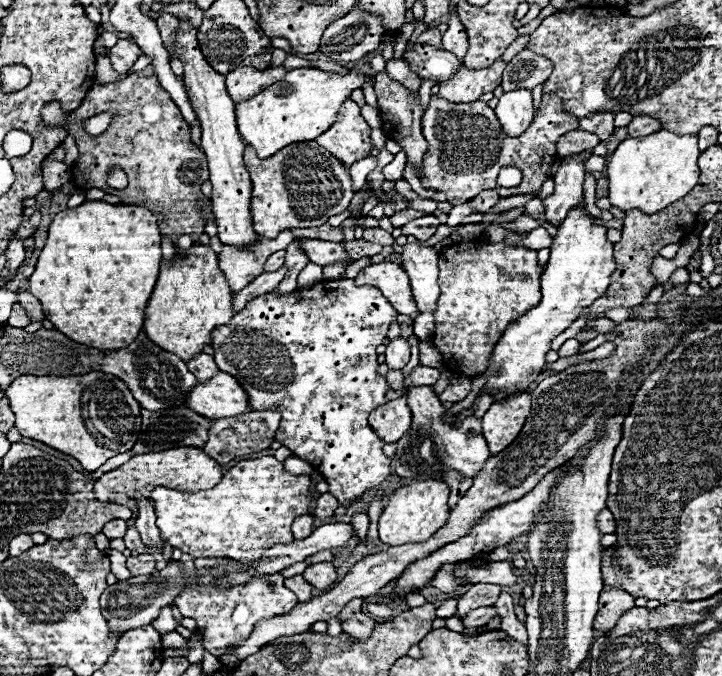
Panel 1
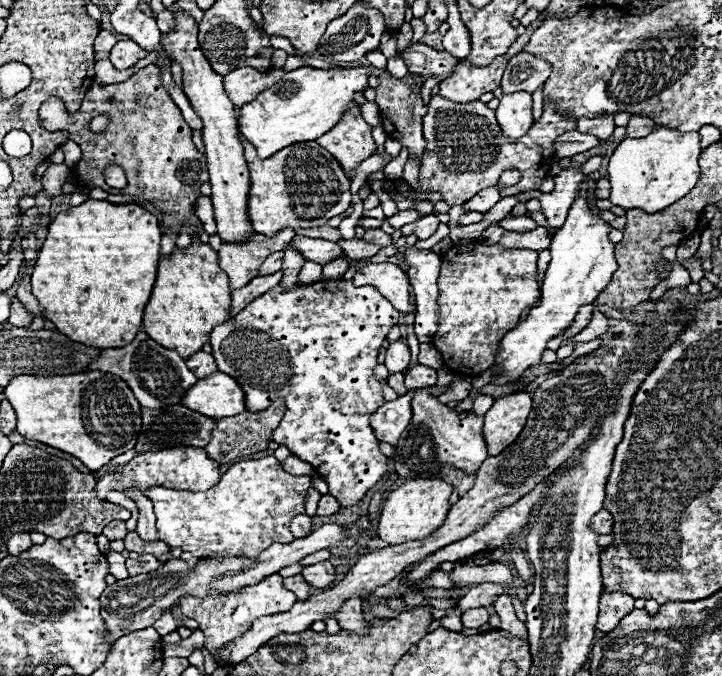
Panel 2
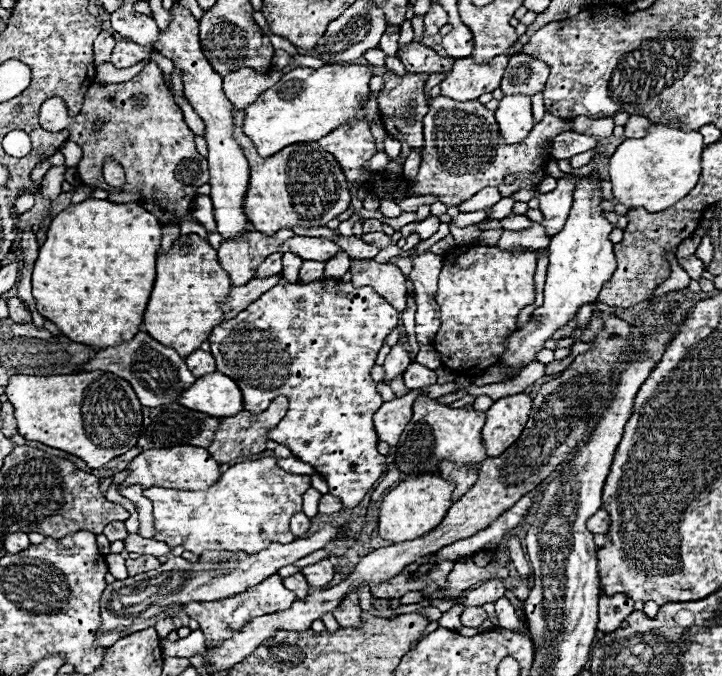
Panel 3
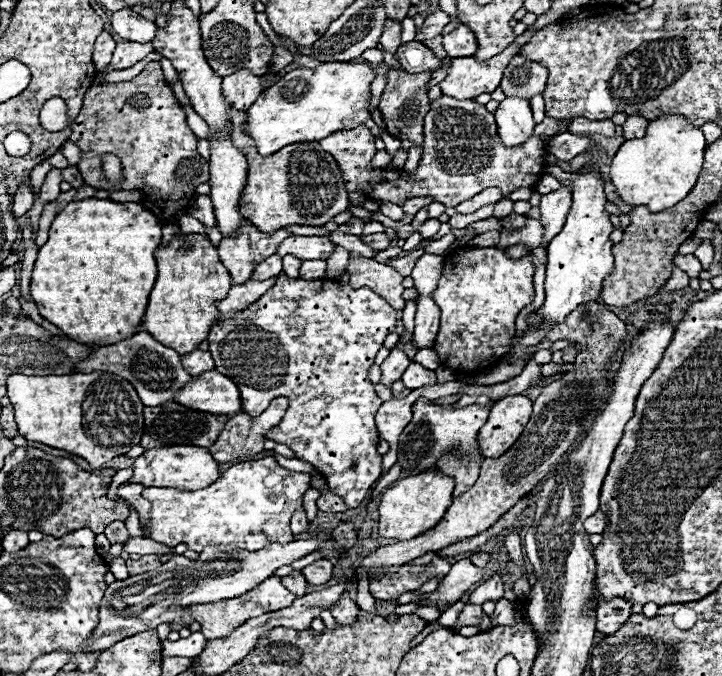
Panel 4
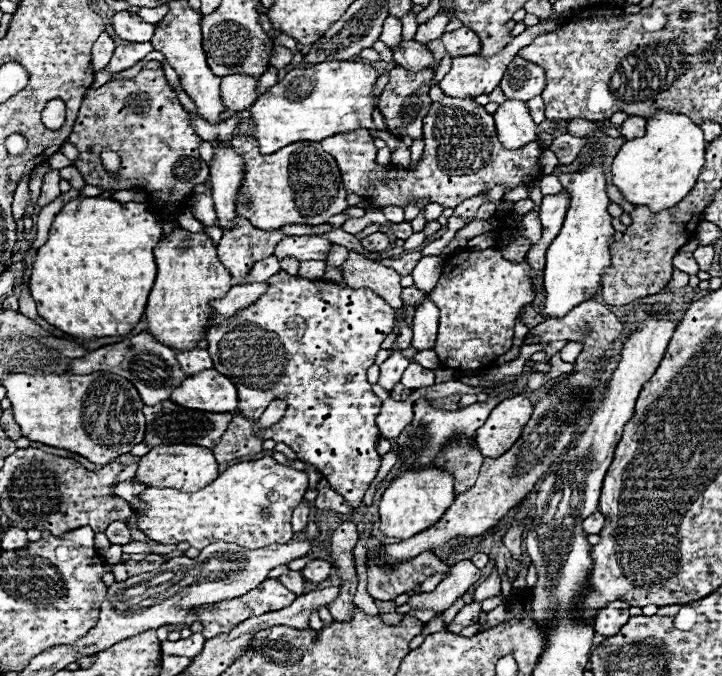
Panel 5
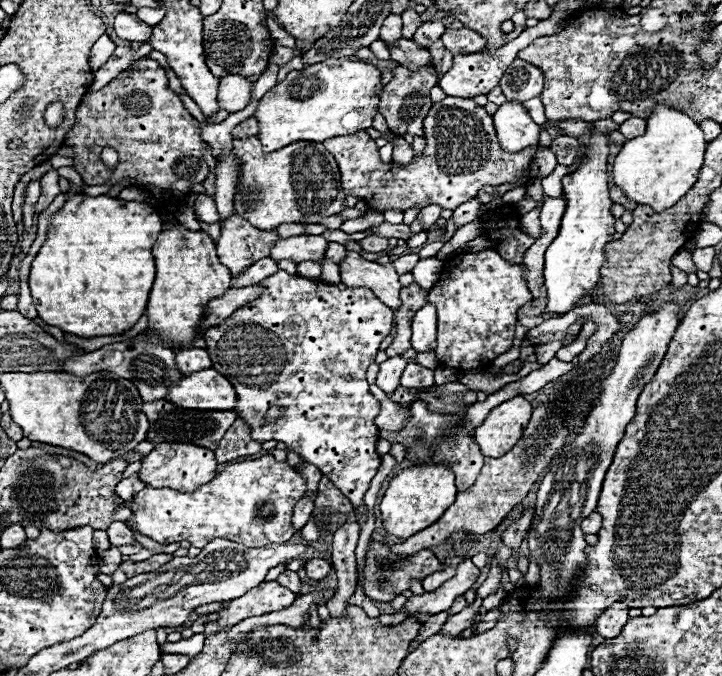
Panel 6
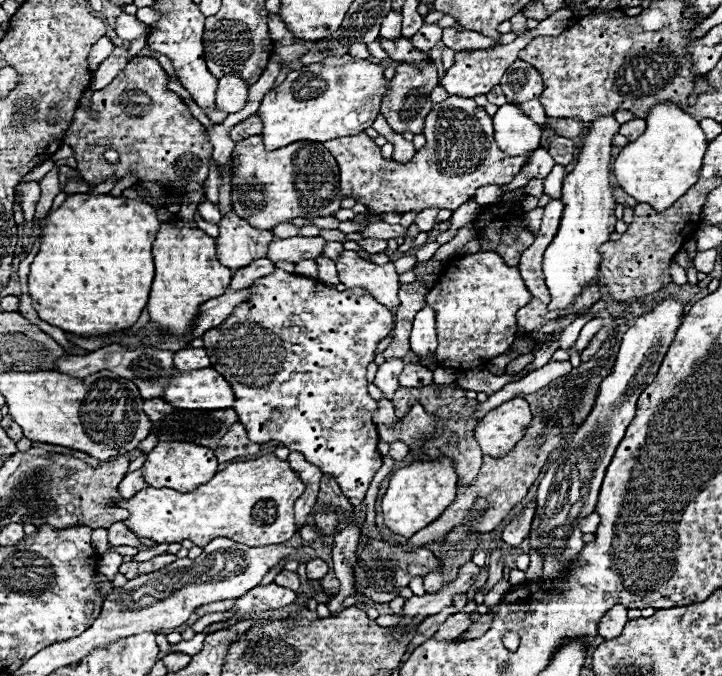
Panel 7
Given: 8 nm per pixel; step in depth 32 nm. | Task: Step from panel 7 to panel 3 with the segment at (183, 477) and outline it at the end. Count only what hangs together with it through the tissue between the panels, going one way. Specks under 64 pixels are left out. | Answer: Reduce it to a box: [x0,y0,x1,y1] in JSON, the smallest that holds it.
[118,446,220,490]

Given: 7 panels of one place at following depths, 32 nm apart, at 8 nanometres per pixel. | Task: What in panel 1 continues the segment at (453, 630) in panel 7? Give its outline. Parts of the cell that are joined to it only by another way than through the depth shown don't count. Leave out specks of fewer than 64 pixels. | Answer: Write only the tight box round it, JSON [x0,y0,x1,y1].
[462,606,496,628]

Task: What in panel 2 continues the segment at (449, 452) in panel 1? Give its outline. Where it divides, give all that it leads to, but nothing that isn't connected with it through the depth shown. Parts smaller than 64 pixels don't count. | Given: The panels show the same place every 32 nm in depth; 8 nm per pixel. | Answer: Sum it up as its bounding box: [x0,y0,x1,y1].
[394,388,488,478]

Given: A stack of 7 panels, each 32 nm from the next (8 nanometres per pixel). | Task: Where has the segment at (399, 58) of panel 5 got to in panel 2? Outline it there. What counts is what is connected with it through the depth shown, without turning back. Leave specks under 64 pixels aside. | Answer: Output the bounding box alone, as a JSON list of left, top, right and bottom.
[400,44,456,80]

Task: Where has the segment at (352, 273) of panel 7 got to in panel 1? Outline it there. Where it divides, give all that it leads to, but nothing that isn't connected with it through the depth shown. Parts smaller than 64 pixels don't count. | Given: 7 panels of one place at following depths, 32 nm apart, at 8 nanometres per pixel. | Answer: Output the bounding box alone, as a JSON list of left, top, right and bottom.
[354,262,418,316]

